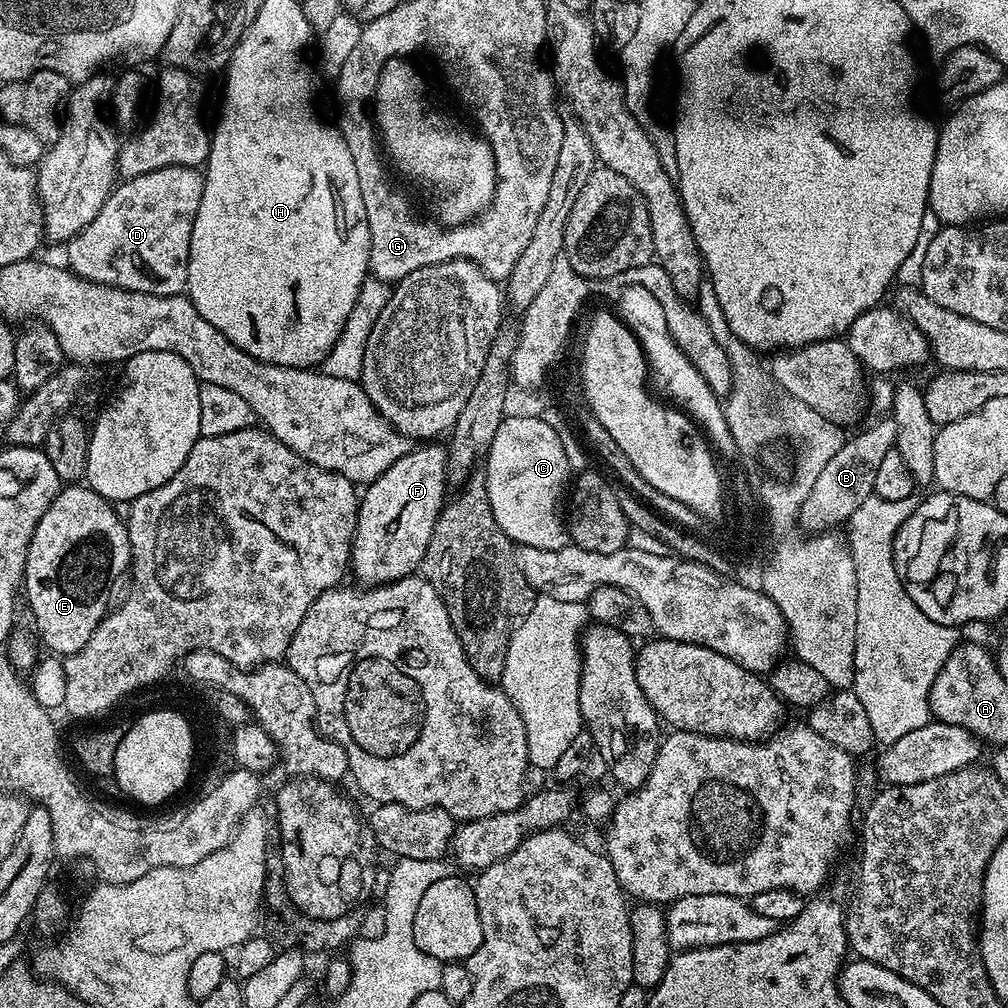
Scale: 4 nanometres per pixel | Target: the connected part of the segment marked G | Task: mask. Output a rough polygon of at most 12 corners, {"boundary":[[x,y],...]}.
{"boundary":[[383,155],[365,191],[368,266],[399,282],[422,266],[475,262],[508,279],[551,178],[520,172],[488,211],[448,226],[412,213]]}

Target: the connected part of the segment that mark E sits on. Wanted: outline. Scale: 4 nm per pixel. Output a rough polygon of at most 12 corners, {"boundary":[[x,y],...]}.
{"boundary":[[83,483],[32,535],[22,592],[72,656],[132,563],[128,525]]}

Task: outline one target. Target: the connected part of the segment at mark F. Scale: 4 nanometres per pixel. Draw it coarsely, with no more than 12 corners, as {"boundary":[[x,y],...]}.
{"boundary":[[413,447],[363,489],[351,575],[413,575],[446,503],[448,450]]}

